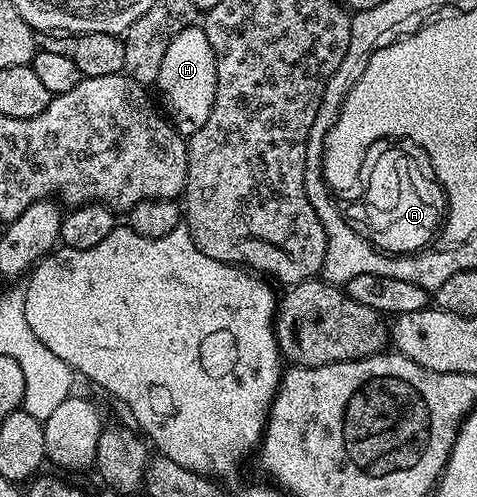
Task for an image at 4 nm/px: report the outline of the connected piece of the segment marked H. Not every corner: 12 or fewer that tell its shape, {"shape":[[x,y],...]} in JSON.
{"shape":[[203,26],[175,35],[156,85],[180,135],[206,123],[217,65]]}

